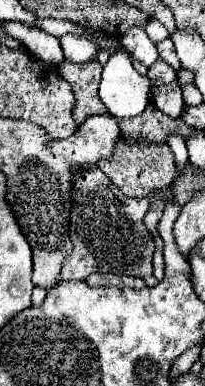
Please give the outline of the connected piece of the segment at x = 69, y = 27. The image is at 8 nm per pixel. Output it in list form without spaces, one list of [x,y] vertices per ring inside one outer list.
[[[37,19],[39,27],[55,37],[63,37],[67,33],[73,33],[77,37],[85,37],[93,43],[97,43],[101,49],[107,49],[111,51],[111,65],[105,65],[105,71],[103,71],[103,77],[101,77],[101,83],[99,83],[99,97],[101,101],[105,103],[107,111],[115,117],[135,117],[139,115],[147,103],[149,103],[149,91],[151,91],[151,83],[147,77],[143,77],[141,73],[135,71],[133,67],[133,57],[131,53],[119,43],[119,39],[111,39],[111,37],[105,37],[103,33],[97,33],[95,29],[85,29],[83,25],[73,25],[71,21],[61,21],[61,19]]]

